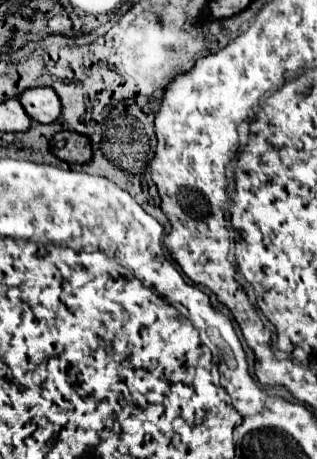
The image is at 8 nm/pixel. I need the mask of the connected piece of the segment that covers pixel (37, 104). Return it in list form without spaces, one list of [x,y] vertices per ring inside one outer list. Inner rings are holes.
[[[34,88],[32,92],[24,92],[24,96],[20,96],[20,104],[28,116],[40,124],[52,124],[62,114],[60,98],[52,88]]]

